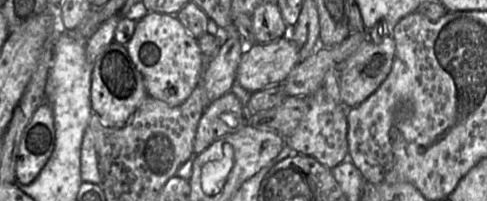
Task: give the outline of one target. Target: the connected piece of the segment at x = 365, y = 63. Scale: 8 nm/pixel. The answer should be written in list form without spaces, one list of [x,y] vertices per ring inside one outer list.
[[[392,36],[380,43],[366,41],[340,65],[341,103],[353,108],[373,94],[389,75],[395,58]]]

